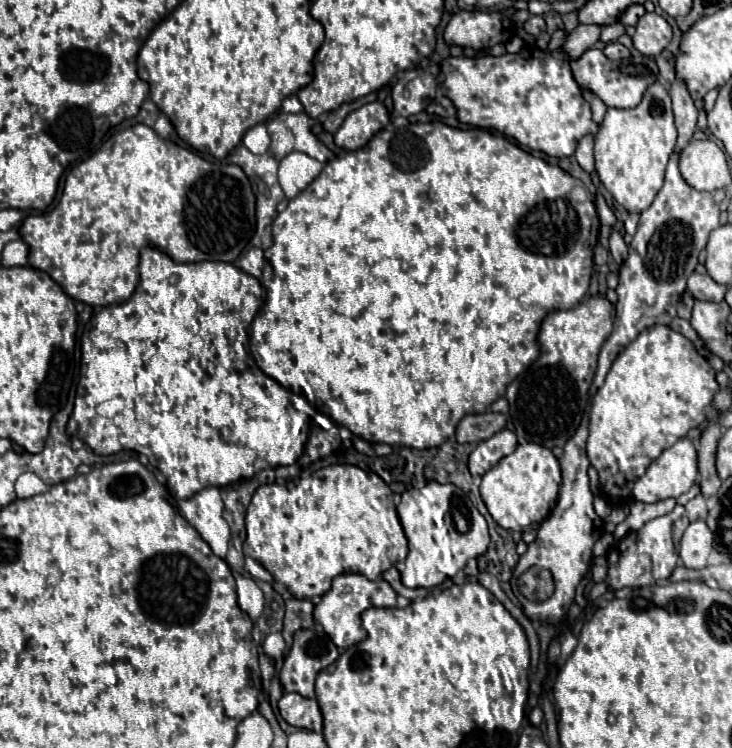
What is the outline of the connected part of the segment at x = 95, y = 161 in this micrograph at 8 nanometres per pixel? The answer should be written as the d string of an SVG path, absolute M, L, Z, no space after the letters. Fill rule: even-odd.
M135 124L123 132L113 134L89 160L73 166L73 170L69 172L67 180L65 180L65 190L63 190L63 198L59 202L59 206L55 210L47 212L47 215L27 216L23 220L23 224L19 226L19 234L21 240L29 246L29 264L37 270L47 272L61 288L63 292L67 292L71 298L81 300L89 306L109 306L109 304L121 304L125 300L131 298L133 290L139 284L139 272L137 272L137 264L139 264L139 250L143 246L153 246L159 248L161 252L165 252L167 256L171 256L171 260L175 262L201 262L201 260L221 260L221 262L235 262L241 252L247 248L251 236L255 232L255 194L251 192L251 184L247 180L247 176L243 174L243 170L239 166L233 164L211 164L207 160L203 160L201 156L193 154L191 150L185 150L181 146L177 146L175 142L163 140L155 134L153 128L145 126L145 124Z

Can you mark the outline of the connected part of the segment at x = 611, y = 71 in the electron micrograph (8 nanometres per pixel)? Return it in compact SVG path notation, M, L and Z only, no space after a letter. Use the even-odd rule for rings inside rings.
M591 48L587 50L579 60L573 60L569 62L571 64L571 70L573 70L573 76L577 80L577 84L581 88L589 88L593 90L607 106L611 108L635 108L645 90L657 80L659 76L659 68L655 64L653 58L641 58L641 64L637 64L633 58L627 58L627 60L619 60L619 62L613 62L609 60L601 50L597 48Z

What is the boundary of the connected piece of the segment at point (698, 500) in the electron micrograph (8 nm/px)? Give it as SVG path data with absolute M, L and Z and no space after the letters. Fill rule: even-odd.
M695 496L693 500L689 500L685 504L685 508L687 508L687 516L689 516L691 522L707 518L707 502L705 502L703 496Z

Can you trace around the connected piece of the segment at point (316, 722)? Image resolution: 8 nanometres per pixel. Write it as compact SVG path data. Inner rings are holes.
M287 692L279 700L279 714L291 726L323 732L323 716L317 700L299 696L297 692Z

